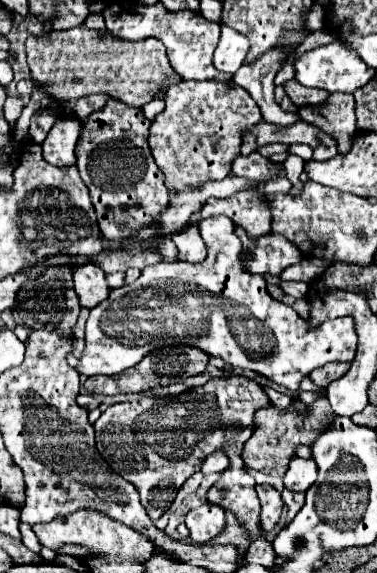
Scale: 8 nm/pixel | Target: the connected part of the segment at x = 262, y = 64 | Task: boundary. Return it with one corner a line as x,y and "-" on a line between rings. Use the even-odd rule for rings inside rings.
268,51
266,55
262,55
262,59
256,59
254,63
240,67
232,81
250,93
250,97
258,103
264,121
278,123
278,125
290,125
300,119
298,113
282,111
274,99
274,87
276,87
274,75
278,73
282,65
284,61
278,63
278,53

